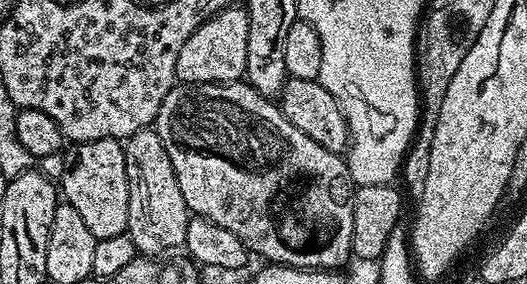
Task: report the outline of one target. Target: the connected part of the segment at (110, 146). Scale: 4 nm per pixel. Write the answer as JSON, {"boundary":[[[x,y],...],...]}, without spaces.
{"boundary":[[[101,138],[93,142],[75,144],[71,149],[66,149],[64,160],[64,174],[61,179],[61,196],[66,203],[71,204],[77,214],[89,226],[89,234],[93,234],[96,240],[101,238],[113,238],[113,234],[126,232],[129,222],[129,178],[125,174],[125,154],[123,144],[118,140]]]}

